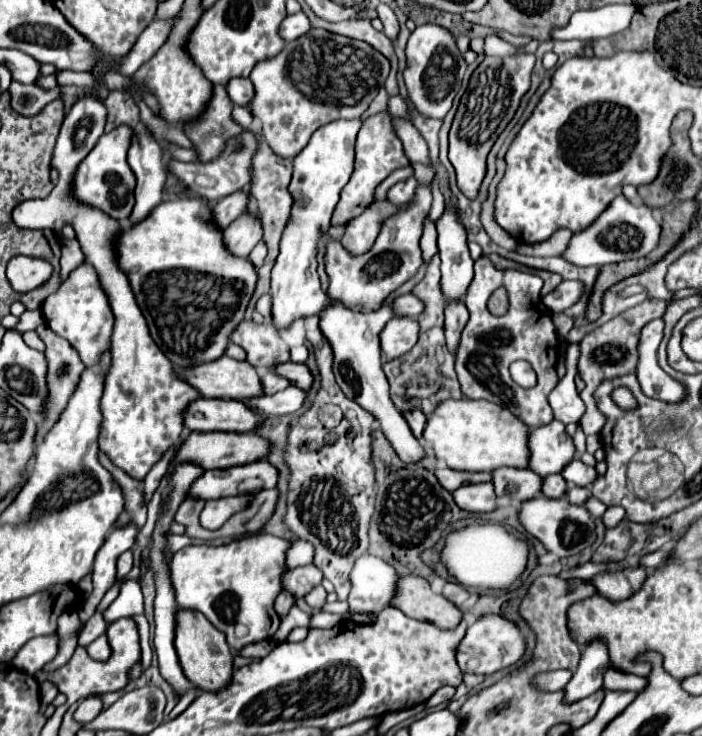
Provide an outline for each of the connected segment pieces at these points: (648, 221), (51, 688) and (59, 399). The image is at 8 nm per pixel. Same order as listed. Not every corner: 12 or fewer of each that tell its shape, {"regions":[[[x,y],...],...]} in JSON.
{"regions":[[[622,195],[572,235],[582,267],[642,259],[660,243],[652,209]],[[52,681],[40,683],[40,700],[52,703],[58,687]],[[48,325],[46,343],[50,399],[38,441],[50,431],[78,385],[84,365],[76,349]]]}

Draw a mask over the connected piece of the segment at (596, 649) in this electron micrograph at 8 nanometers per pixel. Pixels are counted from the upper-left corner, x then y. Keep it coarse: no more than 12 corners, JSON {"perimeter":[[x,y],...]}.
{"perimeter":[[606,641],[582,647],[580,665],[564,687],[566,701],[602,689],[612,665]]}

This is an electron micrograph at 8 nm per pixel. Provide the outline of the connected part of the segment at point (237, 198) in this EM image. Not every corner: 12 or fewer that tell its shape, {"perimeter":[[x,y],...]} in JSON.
{"perimeter":[[248,191],[220,199],[214,205],[214,223],[226,229],[250,205]]}

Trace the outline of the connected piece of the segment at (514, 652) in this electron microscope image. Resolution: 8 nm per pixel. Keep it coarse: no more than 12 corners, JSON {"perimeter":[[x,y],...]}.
{"perimeter":[[482,615],[456,653],[462,673],[492,675],[520,661],[514,621]]}

